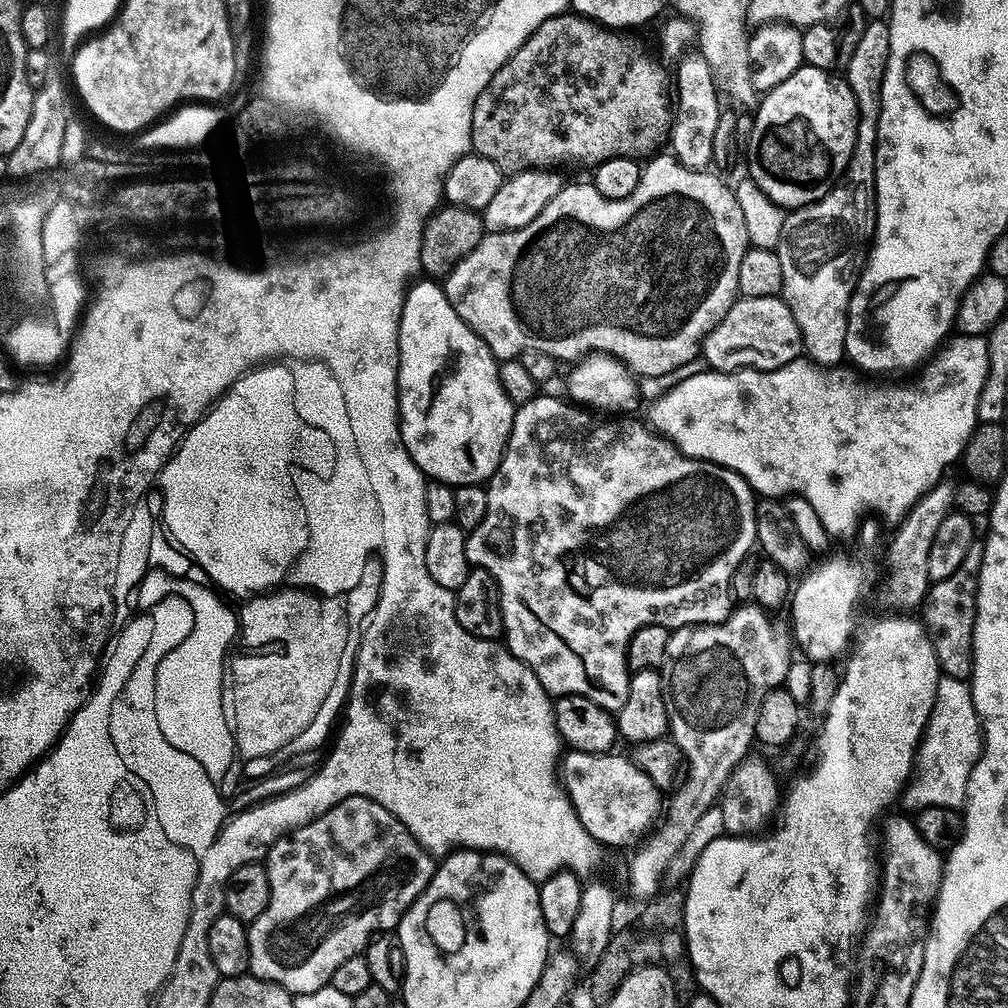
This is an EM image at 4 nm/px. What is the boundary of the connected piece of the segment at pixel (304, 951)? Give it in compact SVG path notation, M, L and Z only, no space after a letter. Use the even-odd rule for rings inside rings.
M347 796L342 802L338 802L330 810L326 810L326 814L314 818L314 822L302 824L292 832L285 832L282 838L273 842L268 849L266 867L270 878L270 901L267 903L266 910L262 914L258 914L258 918L247 925L248 968L251 975L274 982L287 992L300 996L331 985L334 970L338 970L338 966L340 963L346 962L346 958L361 955L365 951L364 947L367 946L368 939L375 932L388 932L391 928L393 931L399 925L404 918L404 911L423 894L425 886L430 882L434 871L434 860L427 850L413 838L410 830L406 830L406 826L402 826L398 817L380 805L379 800L371 800L365 796Z

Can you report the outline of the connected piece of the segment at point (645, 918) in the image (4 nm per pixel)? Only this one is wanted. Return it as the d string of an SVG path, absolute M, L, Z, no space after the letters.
M680 890L661 891L647 901L648 904L636 917L632 924L624 929L613 931L610 942L606 946L606 954L598 958L596 965L587 973L588 996L603 1006L610 1002L612 993L628 977L633 968L644 965L666 968L676 988L677 997L681 1001L692 1000L698 993L695 971L686 955L684 942L684 892Z

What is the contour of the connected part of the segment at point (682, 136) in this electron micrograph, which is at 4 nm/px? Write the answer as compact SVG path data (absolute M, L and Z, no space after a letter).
M687 49L676 65L678 70L674 72L675 106L668 144L680 164L703 171L712 162L715 127L718 126L722 111L722 106L718 104L720 94L716 90L709 63L699 50Z

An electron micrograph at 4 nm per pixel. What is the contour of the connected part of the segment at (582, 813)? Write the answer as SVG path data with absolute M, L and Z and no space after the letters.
M565 751L562 756L562 783L582 826L602 846L620 848L623 844L636 846L657 827L662 816L661 789L650 782L650 778L627 755L616 756L612 752L586 754L585 752Z

